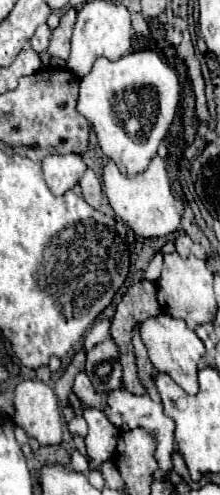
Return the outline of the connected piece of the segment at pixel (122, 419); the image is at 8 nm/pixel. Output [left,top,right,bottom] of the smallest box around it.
[99,387,175,479]

